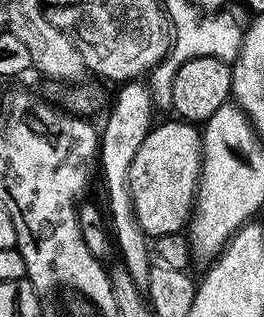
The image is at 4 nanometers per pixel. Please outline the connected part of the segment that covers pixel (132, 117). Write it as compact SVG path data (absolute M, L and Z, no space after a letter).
M134 79L128 83L122 84L121 89L117 93L117 98L113 101L113 106L109 109L109 118L105 121L105 130L102 128L99 133L99 177L105 180L105 197L109 200L109 211L107 207L107 215L113 219L111 221L111 237L115 242L116 252L121 252L119 258L120 264L127 271L127 275L131 275L131 283L138 287L148 286L149 272L151 268L151 241L143 231L143 227L139 227L137 216L133 210L133 200L131 199L131 191L129 190L129 172L131 171L131 163L135 159L135 151L139 151L139 147L143 143L143 139L148 135L151 126L154 124L155 108L152 99L149 97L148 84L142 83L140 80Z

